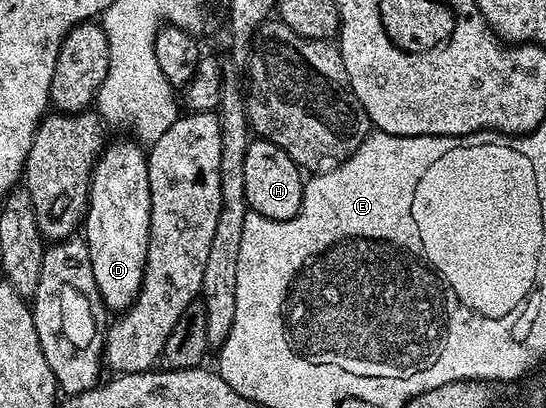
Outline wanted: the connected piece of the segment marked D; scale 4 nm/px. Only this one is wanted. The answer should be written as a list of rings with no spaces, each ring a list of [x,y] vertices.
[[[129,140],[129,142],[109,141],[105,145],[99,160],[96,161],[96,166],[92,169],[92,184],[88,187],[88,213],[84,215],[82,237],[90,248],[90,268],[94,268],[94,284],[98,284],[98,292],[102,296],[105,307],[109,311],[116,310],[115,312],[127,310],[142,288],[144,269],[146,268],[146,252],[150,244],[150,180],[148,179],[148,155],[143,145],[134,140]]]

